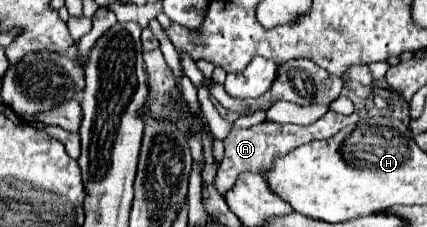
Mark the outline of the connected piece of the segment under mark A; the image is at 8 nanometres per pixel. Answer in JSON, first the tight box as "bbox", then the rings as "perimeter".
{"bbox":[213,111,357,195],"perimeter":[[[327,111],[321,119],[317,119],[315,123],[301,127],[301,125],[283,125],[283,123],[271,123],[271,121],[263,121],[257,123],[249,129],[233,129],[225,139],[225,157],[217,167],[217,175],[213,179],[213,187],[217,189],[219,195],[223,195],[223,191],[229,191],[235,185],[235,179],[239,173],[243,171],[259,171],[263,175],[267,175],[267,171],[273,167],[273,161],[277,155],[287,155],[289,151],[293,151],[295,147],[301,147],[303,143],[309,143],[313,139],[329,139],[331,135],[335,135],[339,129],[357,123],[357,115],[337,115],[333,111]]]}

